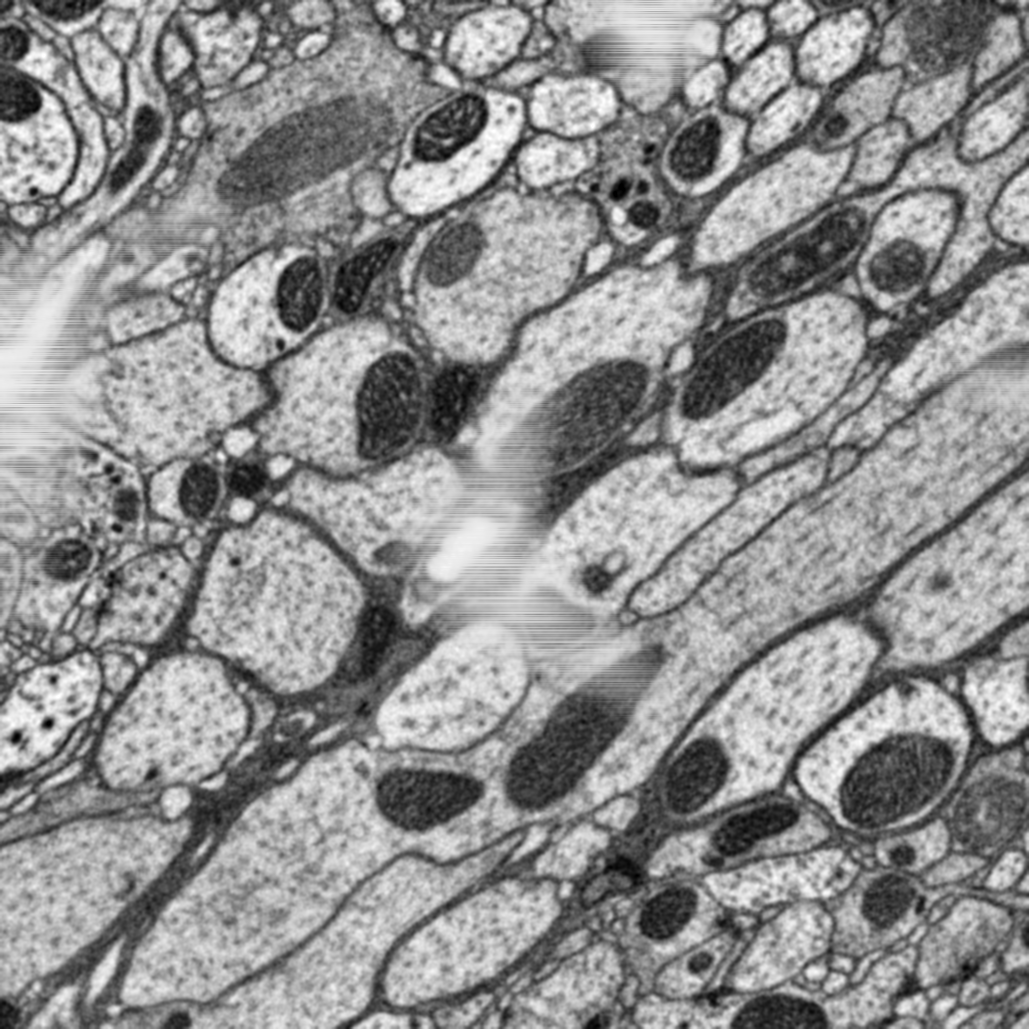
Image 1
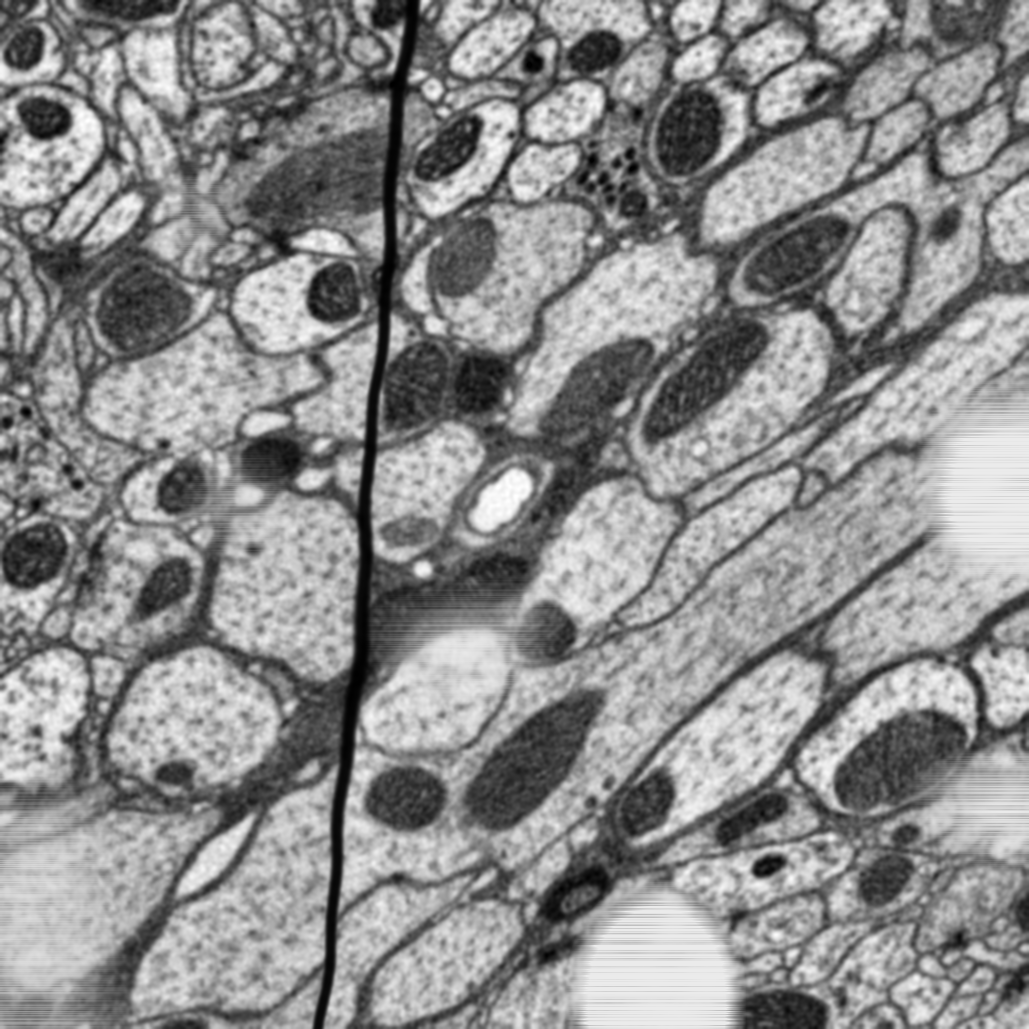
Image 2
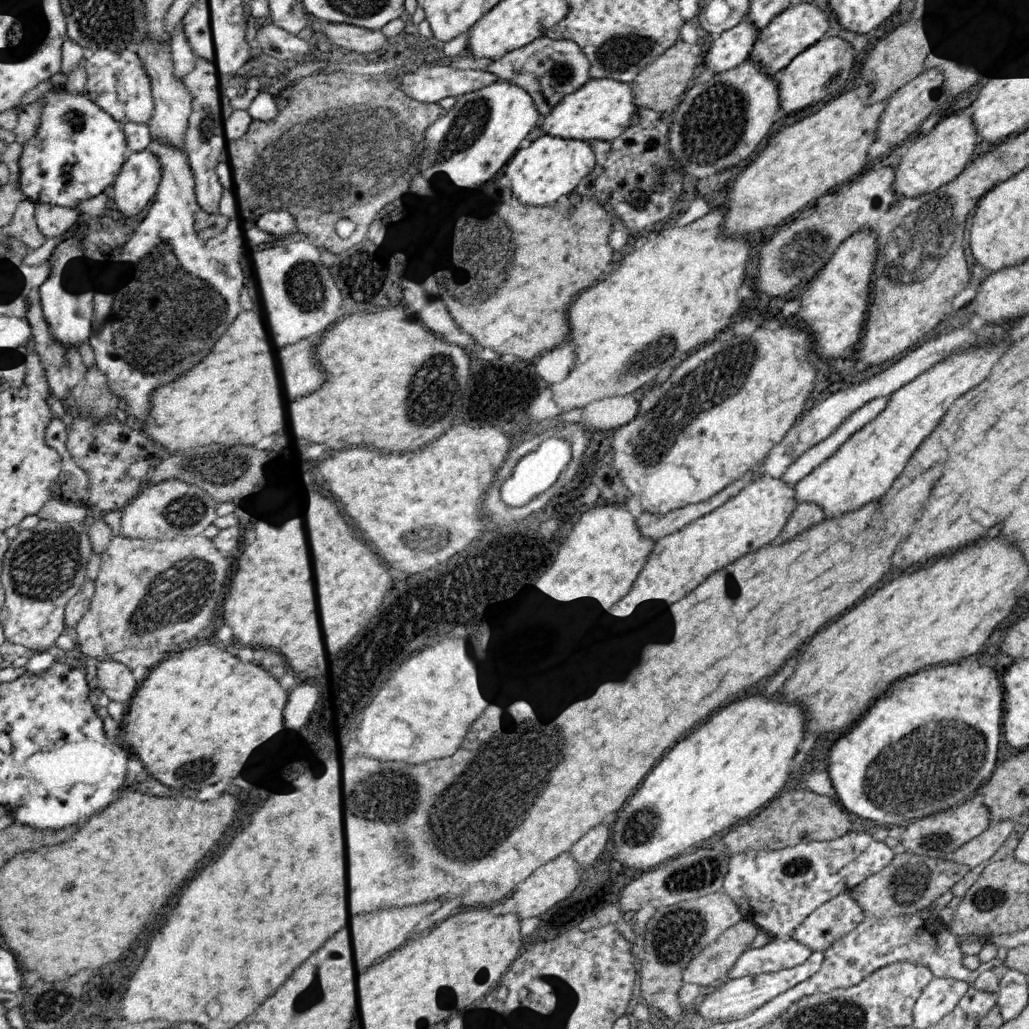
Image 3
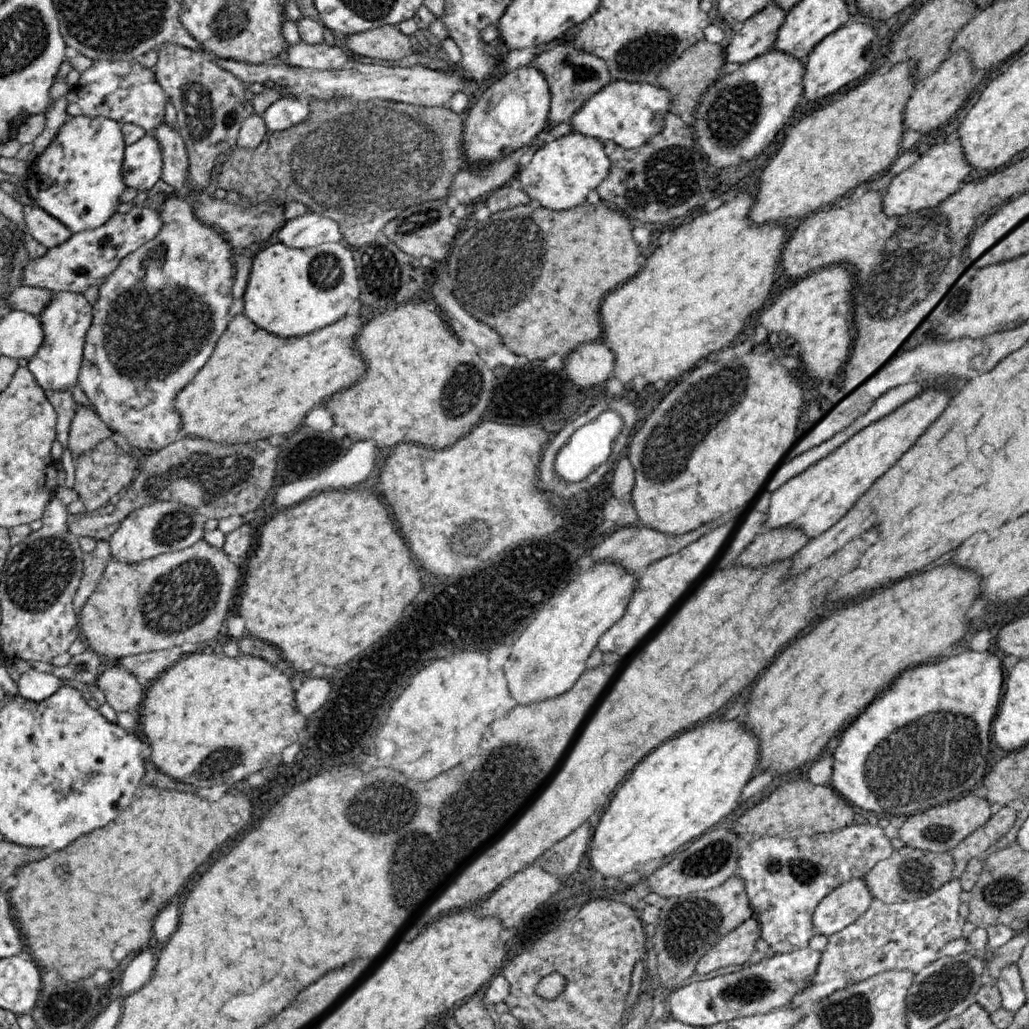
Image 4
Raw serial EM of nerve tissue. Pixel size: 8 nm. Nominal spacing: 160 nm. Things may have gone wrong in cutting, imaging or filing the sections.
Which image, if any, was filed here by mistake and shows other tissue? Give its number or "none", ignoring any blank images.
none

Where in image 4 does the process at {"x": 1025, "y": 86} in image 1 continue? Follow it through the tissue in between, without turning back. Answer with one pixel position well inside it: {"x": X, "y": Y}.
{"x": 937, "y": 175}

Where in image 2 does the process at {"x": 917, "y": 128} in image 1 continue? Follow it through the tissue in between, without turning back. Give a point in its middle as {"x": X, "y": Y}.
{"x": 951, "y": 88}

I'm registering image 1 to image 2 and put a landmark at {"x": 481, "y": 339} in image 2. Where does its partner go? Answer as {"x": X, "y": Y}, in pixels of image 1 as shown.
{"x": 475, "y": 347}

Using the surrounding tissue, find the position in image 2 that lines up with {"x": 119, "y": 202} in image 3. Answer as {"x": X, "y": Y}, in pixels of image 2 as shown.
{"x": 107, "y": 210}

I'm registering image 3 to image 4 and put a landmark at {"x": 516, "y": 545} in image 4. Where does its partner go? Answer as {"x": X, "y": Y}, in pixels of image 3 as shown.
{"x": 500, "y": 539}

